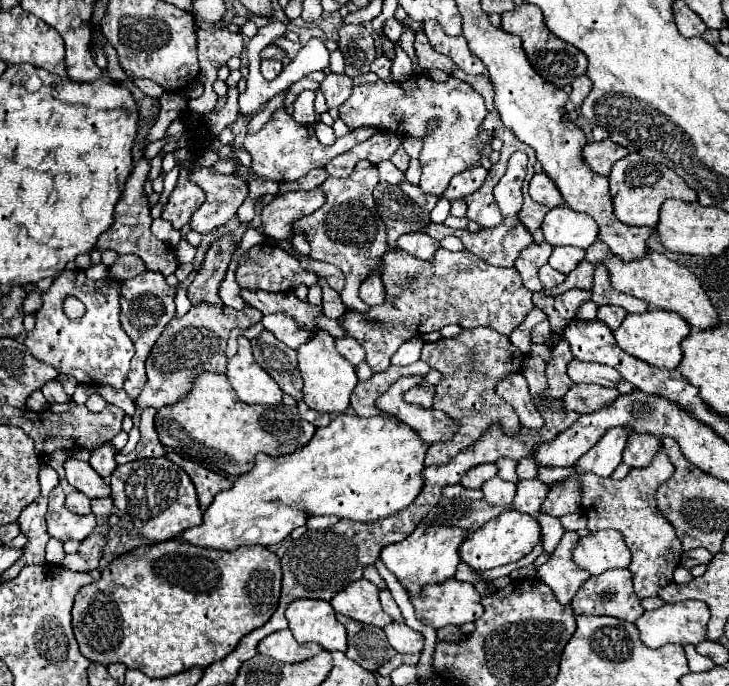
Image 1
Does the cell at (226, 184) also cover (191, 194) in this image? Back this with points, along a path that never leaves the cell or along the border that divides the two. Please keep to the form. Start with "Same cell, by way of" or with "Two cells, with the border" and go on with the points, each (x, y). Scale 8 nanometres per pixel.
Two cells, with the border (189, 224), (191, 215), (205, 202), (204, 191), (190, 180), (191, 173)

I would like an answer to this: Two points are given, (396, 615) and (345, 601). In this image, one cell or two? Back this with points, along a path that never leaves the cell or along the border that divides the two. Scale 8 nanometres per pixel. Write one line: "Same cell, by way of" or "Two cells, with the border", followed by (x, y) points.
Two cells, with the border (380, 590), (379, 598), (382, 609), (392, 618), (392, 622)

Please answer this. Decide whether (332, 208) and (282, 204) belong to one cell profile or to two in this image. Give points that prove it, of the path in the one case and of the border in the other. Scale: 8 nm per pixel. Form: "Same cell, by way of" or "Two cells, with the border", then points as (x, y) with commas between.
Two cells, with the border (293, 235), (292, 226), (297, 219), (313, 214), (313, 211), (318, 211), (323, 206), (325, 194), (318, 188)

